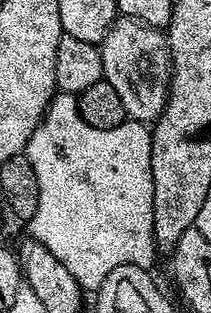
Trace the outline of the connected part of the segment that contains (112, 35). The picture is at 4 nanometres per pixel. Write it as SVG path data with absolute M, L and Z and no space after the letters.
M116 20L99 43L104 69L103 81L118 92L122 108L134 122L152 124L168 102L168 84L172 80L168 39L155 26L145 26L135 20Z

